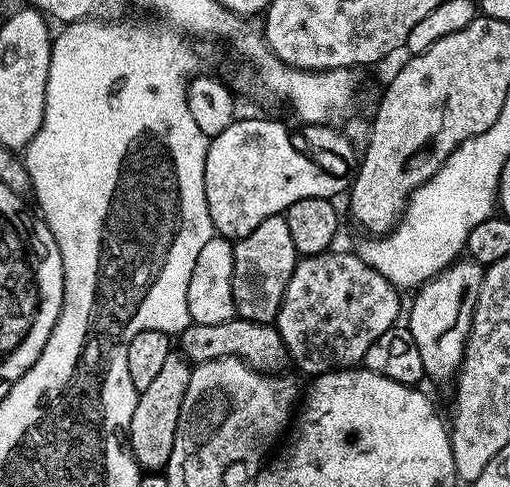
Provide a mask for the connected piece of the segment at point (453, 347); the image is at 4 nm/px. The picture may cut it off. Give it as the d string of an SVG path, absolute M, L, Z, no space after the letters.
M462 261L451 262L436 277L417 287L414 303L410 306L408 325L416 339L416 348L420 348L420 360L424 360L424 375L434 382L449 383L457 375L478 303L483 263Z

